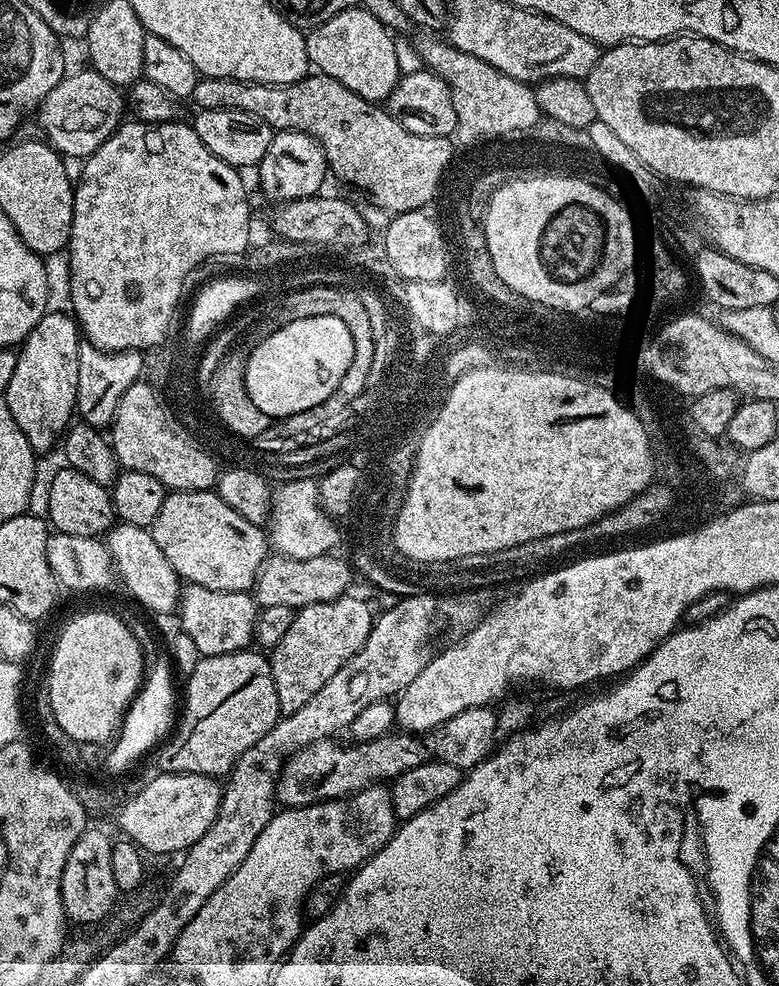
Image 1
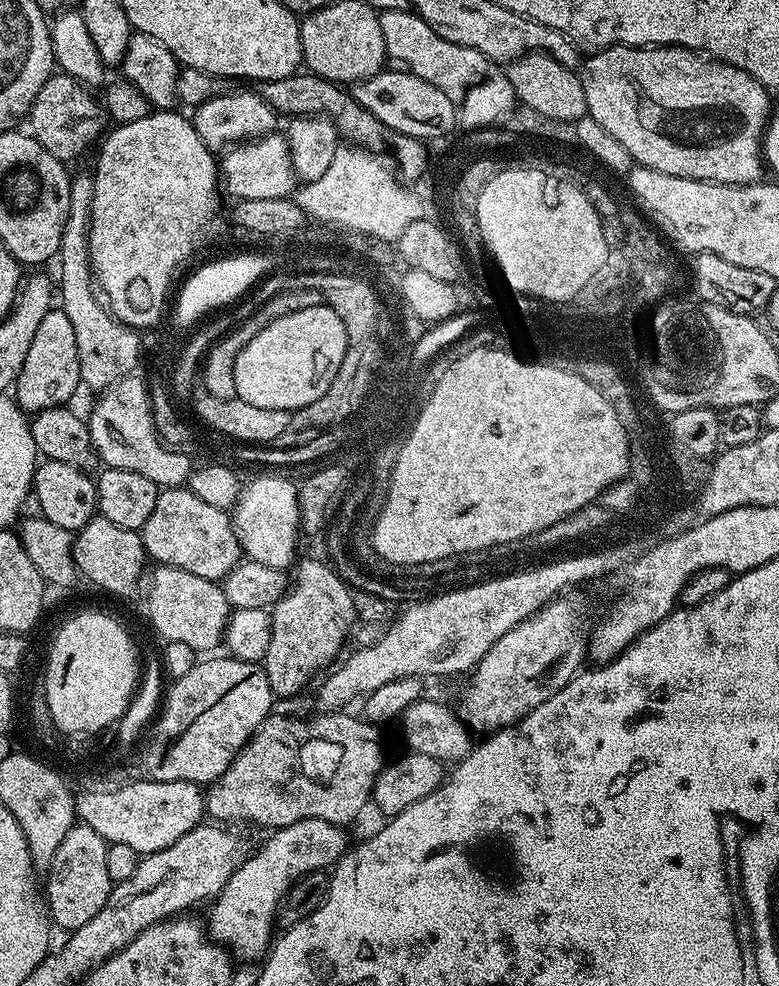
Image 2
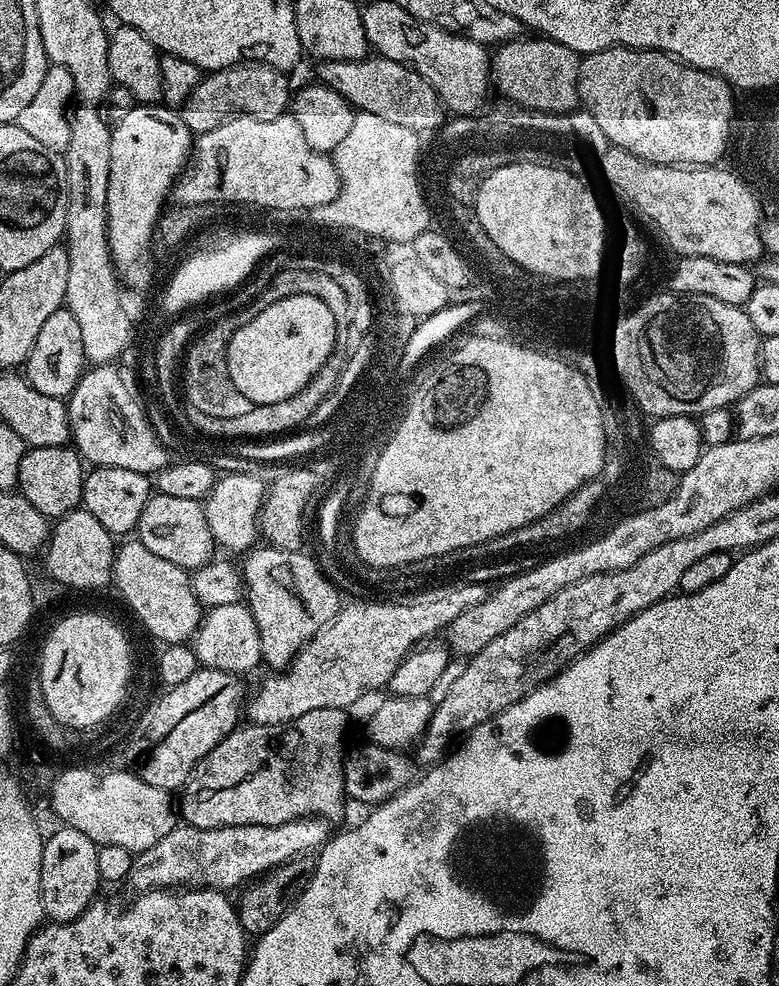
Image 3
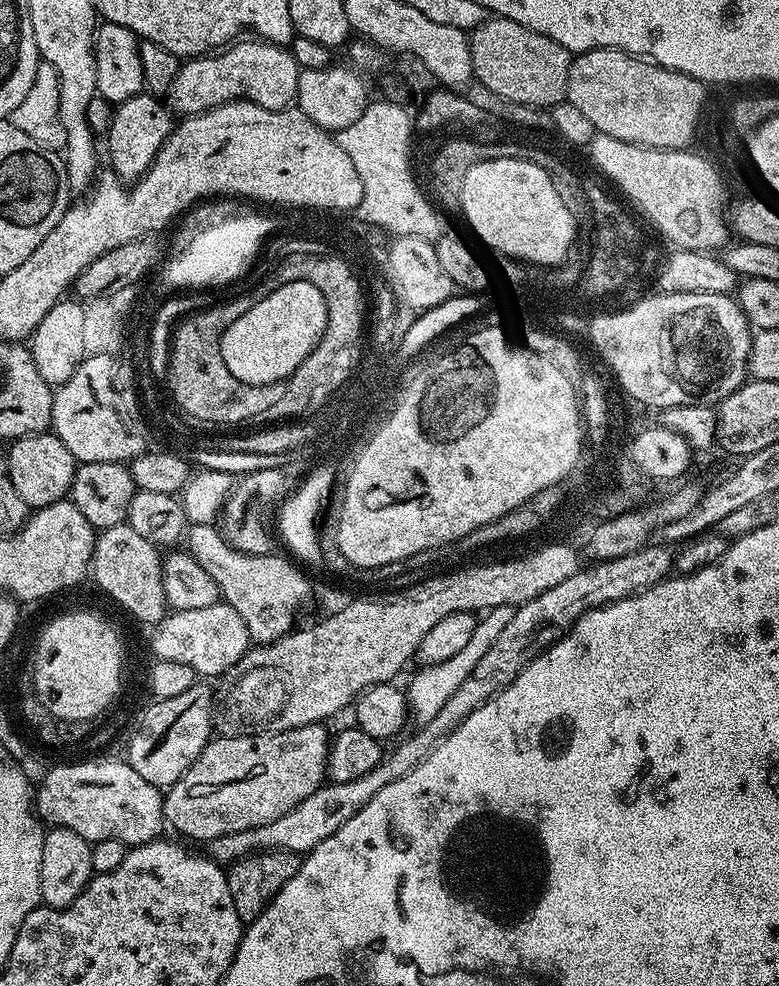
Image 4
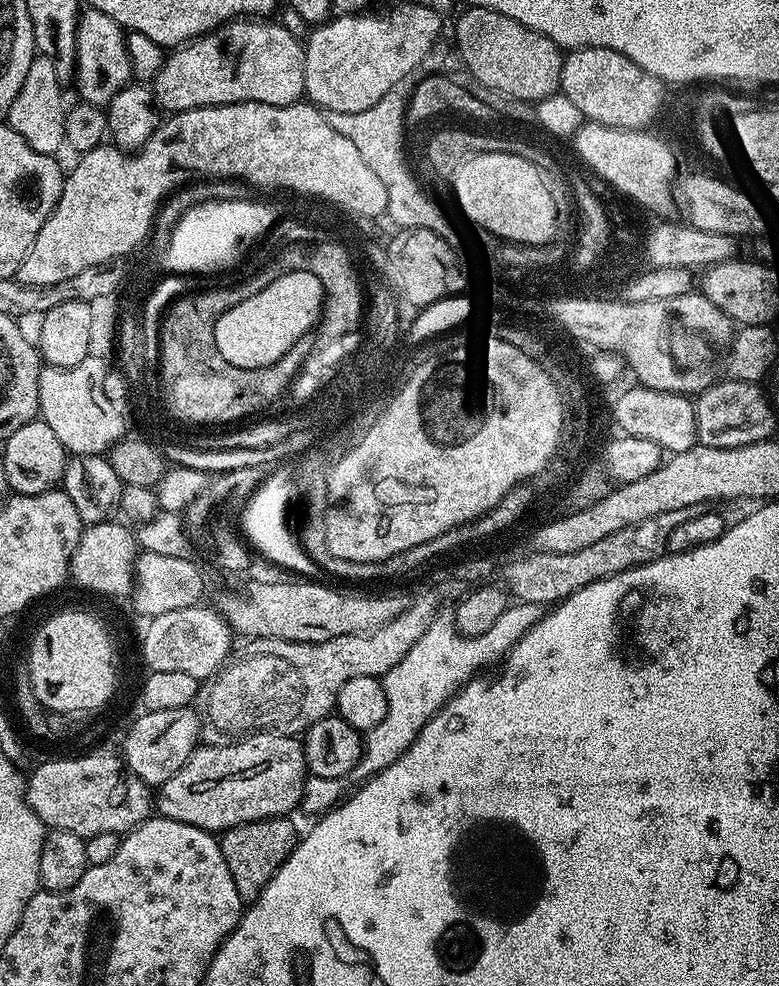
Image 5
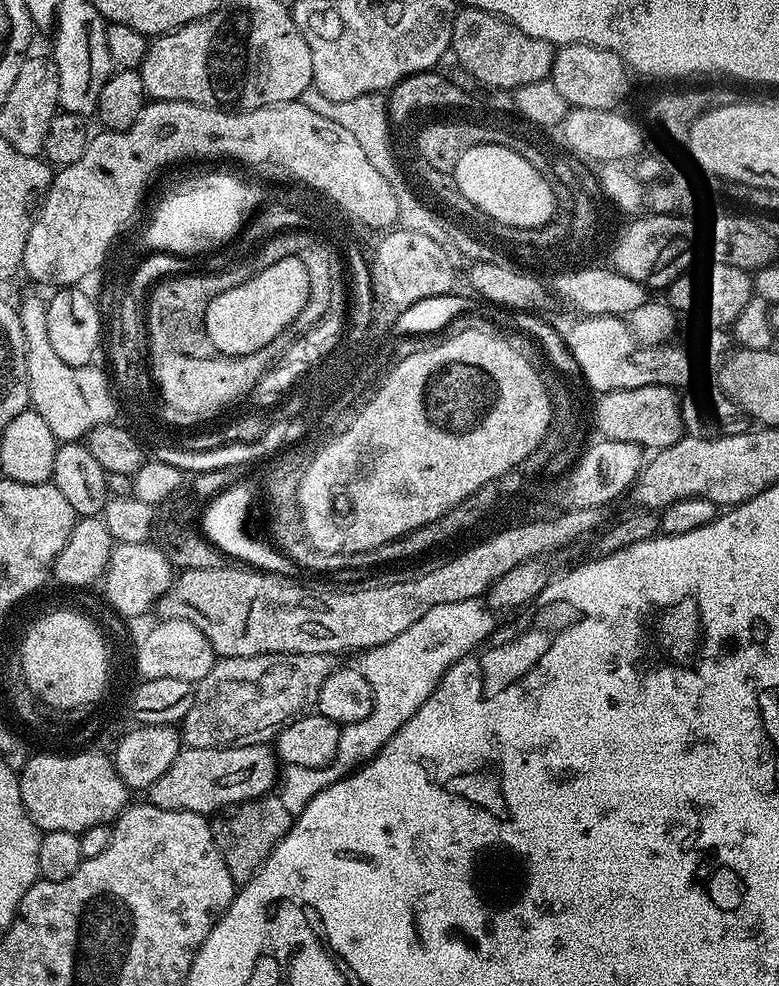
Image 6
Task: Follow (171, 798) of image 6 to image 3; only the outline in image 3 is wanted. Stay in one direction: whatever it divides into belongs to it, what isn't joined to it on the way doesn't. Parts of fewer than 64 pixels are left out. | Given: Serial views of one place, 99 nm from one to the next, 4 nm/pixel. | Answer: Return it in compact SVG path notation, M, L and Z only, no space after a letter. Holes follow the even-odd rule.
M323 708L322 710L310 710L310 714L302 714L300 718L294 718L285 724L254 724L245 723L237 726L232 732L222 738L214 750L204 759L199 769L192 773L187 784L182 789L182 795L178 800L178 812L182 817L183 823L193 824L195 828L221 828L222 826L282 826L282 822L297 820L303 816L322 816L329 822L336 822L336 819L344 812L346 805L346 793L344 791L344 762L346 751L344 752L344 735L348 732L349 713L343 708Z

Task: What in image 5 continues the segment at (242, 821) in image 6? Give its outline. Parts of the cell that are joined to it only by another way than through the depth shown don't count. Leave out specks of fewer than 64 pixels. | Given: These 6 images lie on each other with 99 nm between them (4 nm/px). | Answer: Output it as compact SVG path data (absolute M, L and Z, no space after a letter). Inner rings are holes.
M271 816L265 820L255 820L228 828L219 837L220 849L230 866L230 878L234 878L234 887L238 889L241 901L256 900L265 886L274 878L274 874L286 862L286 858L295 850L298 832L288 816Z

